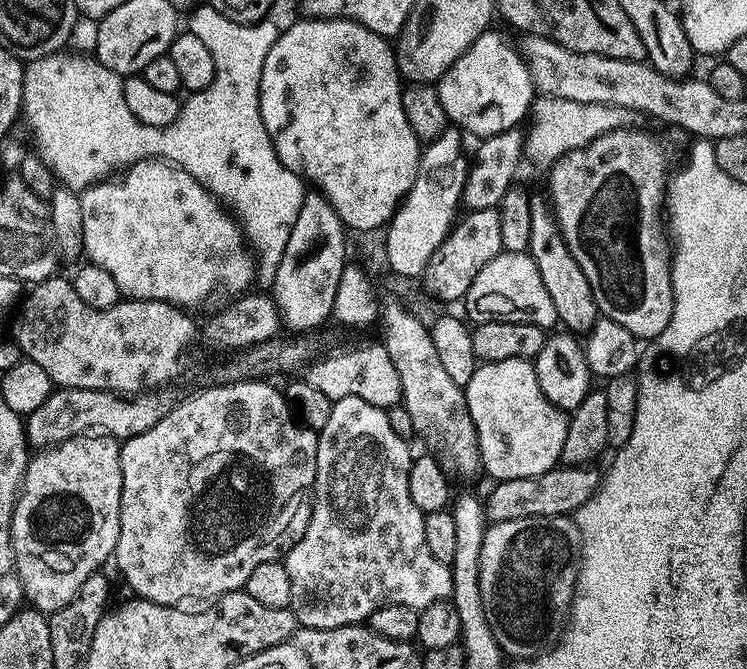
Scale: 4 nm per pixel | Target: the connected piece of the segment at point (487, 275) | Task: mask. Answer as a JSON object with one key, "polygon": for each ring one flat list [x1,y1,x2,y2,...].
{"polygon":[[502,250,490,262,486,262,486,266,478,270,478,278,470,282,470,290,463,298,462,307,465,312,463,315,473,325,486,322,514,322,552,330,558,324,554,302,546,286,542,286,542,274,538,274,538,266,528,252]]}

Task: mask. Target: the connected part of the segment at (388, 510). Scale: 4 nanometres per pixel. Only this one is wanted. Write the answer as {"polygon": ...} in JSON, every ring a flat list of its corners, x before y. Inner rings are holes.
{"polygon":[[342,398,335,401,330,410,330,418,326,426,323,426,316,438,316,487,312,497,312,517,302,534,298,543,293,544,287,556,283,557,283,564,290,574,290,594,292,603,290,605,296,614,296,623,300,628,341,628,351,624,363,625,374,610,383,604,401,604,410,606,417,610,423,610,447,601,452,595,452,569,449,565,438,562,434,554,426,546,426,526,424,525,425,513,414,506,410,499,410,466,414,459,414,452,411,452,409,441,404,440,390,427,390,418,385,409,378,406,370,406,370,402,362,402,362,398]]}

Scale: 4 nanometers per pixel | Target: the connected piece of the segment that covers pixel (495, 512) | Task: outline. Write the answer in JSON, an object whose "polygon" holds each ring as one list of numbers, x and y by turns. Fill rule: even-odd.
{"polygon":[[574,464,571,466,557,466,551,468,546,474,534,478,520,478,518,480,504,480,495,485,496,489,486,496,486,516,491,523,510,522,518,518,556,518,552,516,564,516,575,514,588,500,596,495,602,484,602,473,592,468,596,466,585,466]]}

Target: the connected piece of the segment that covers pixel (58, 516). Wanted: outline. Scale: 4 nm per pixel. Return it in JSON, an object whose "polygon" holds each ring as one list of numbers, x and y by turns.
{"polygon":[[76,436,29,459,12,515,12,549,16,555,16,572,24,587,24,599,37,612,51,614,69,604,82,582,101,571,107,560,109,563,120,533,121,498,120,444,112,436]]}

